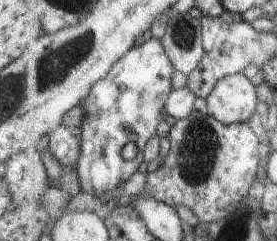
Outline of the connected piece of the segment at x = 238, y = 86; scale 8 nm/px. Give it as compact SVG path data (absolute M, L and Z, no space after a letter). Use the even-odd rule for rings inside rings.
M243 72L219 81L207 98L208 112L227 124L249 122L258 105L258 85Z

